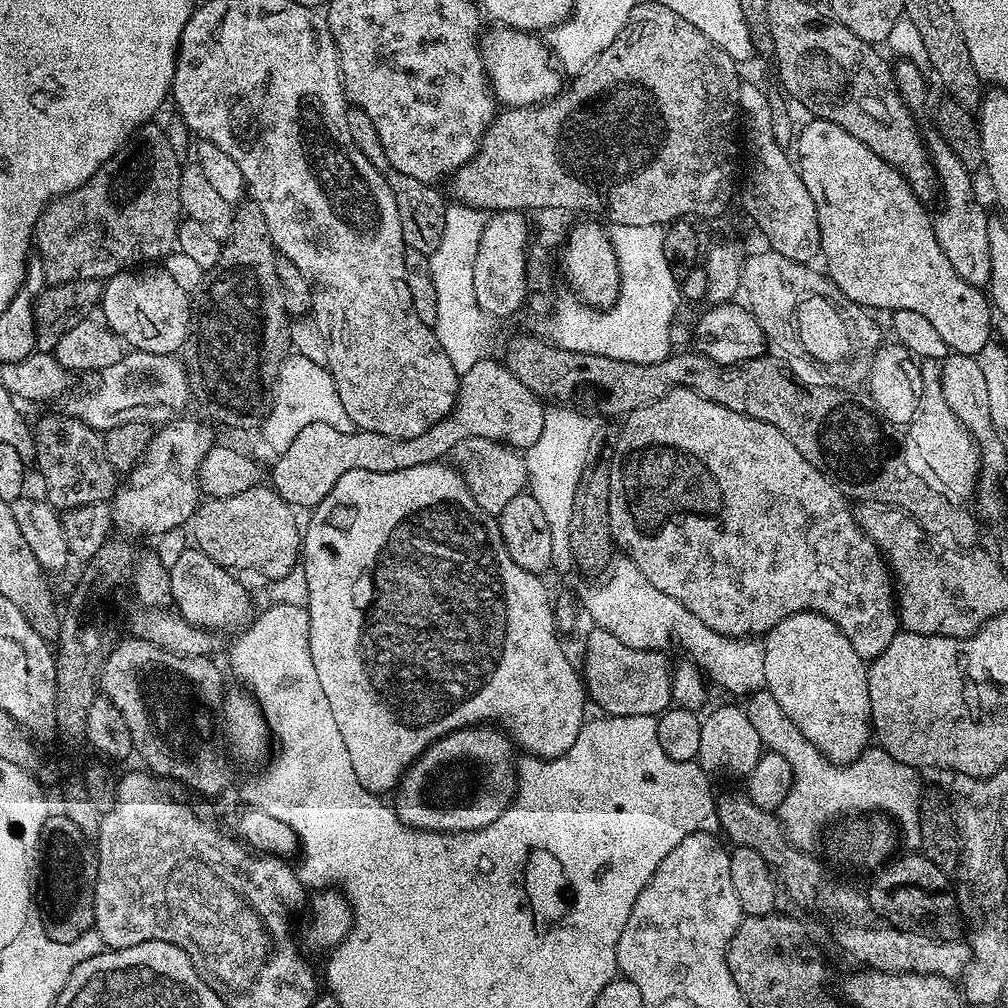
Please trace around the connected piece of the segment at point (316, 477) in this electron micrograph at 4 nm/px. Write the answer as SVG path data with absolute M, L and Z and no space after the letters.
M489 358L477 361L460 376L460 391L452 413L414 438L390 438L386 434L359 430L343 432L334 430L334 426L326 426L326 422L302 426L298 438L275 457L271 487L288 504L297 509L311 510L326 498L326 494L330 494L330 490L334 490L334 482L350 470L390 474L434 464L443 461L464 438L490 438L516 450L527 450L541 437L546 411L543 403L501 361Z

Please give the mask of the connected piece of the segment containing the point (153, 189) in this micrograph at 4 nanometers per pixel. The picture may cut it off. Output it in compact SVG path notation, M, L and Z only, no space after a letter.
M156 122L136 129L128 141L101 166L82 186L64 196L55 197L36 219L34 248L44 267L44 279L49 285L75 280L101 282L120 272L144 266L147 260L163 261L176 248L176 227L180 225L182 197L178 194L182 159L169 133Z

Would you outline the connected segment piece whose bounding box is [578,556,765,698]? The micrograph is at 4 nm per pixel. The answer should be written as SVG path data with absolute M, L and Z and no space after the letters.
M627 556L615 557L600 579L578 594L583 611L585 608L595 627L606 630L632 649L657 651L672 641L691 655L691 661L712 678L713 685L716 683L736 696L744 698L764 688L765 650L759 641L711 630L680 602L650 586L642 570Z

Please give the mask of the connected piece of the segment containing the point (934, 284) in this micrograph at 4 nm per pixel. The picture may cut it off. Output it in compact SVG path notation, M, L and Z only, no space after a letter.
M809 119L809 124L804 129L799 129L798 135L795 137L796 156L798 161L798 171L802 182L806 186L806 190L810 190L810 198L814 198L814 210L818 218L818 230L820 231L820 252L822 260L828 263L828 276L836 283L836 288L848 300L853 300L856 304L861 304L864 308L888 308L887 310L914 310L915 313L922 314L938 330L942 336L945 346L953 353L958 355L968 355L977 357L979 352L986 344L993 339L994 336L994 312L990 307L990 300L981 289L972 288L962 280L954 272L954 267L950 266L942 248L935 238L935 231L932 229L933 217L927 212L925 205L921 200L913 194L910 186L906 182L906 178L894 166L890 166L882 158L878 158L878 154L874 154L874 150L870 150L870 146L866 146L862 142L858 142L858 138L854 138L854 134L850 134L846 130L842 130L842 126L838 126L834 122L826 122L825 120Z

